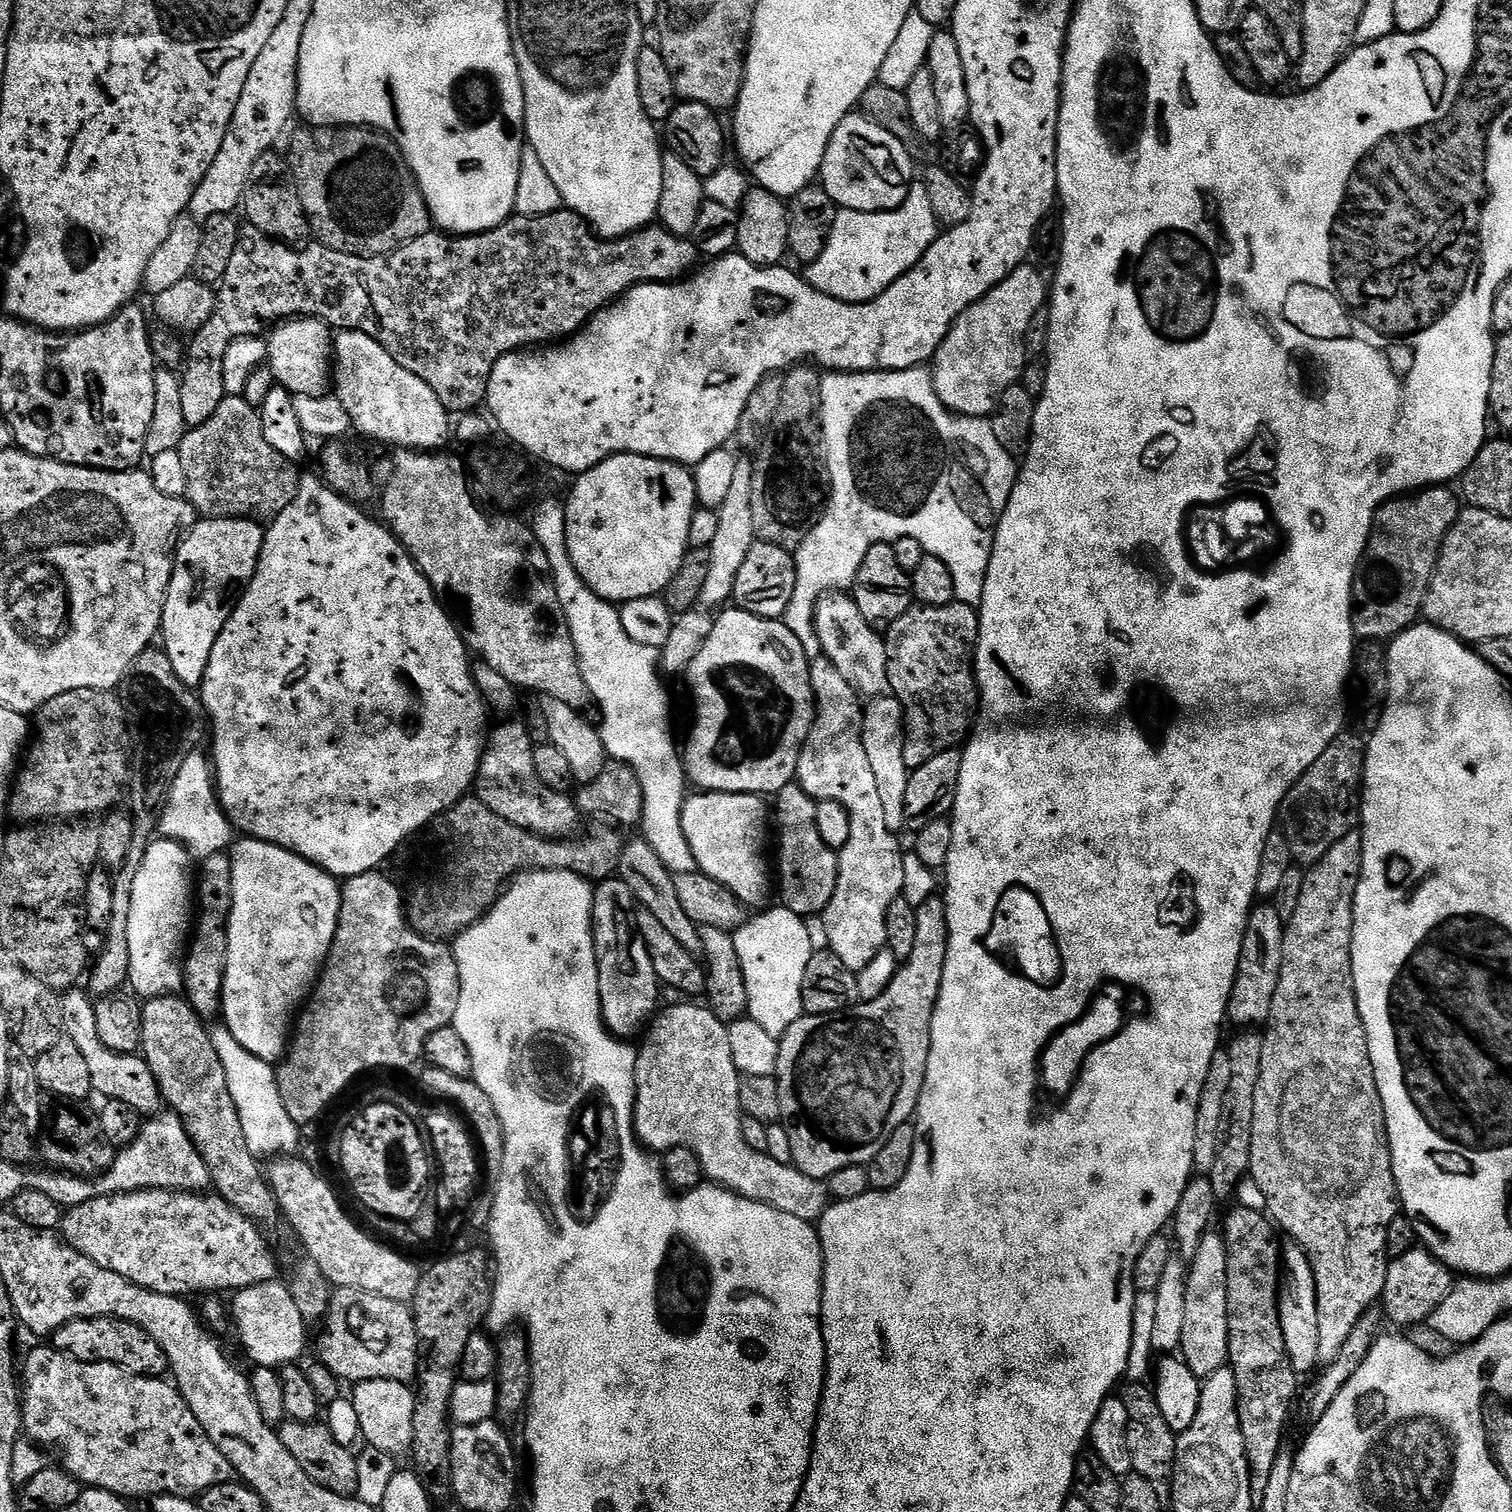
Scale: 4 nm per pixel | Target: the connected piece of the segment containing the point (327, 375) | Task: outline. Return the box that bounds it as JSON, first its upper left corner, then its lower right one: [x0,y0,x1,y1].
[267,318,334,398]

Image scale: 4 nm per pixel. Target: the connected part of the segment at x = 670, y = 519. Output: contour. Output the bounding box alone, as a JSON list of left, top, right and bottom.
[564,452,698,606]

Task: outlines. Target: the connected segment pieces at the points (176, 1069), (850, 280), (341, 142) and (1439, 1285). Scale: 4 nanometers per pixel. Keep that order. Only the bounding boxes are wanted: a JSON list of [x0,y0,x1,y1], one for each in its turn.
[[140,994,282,1226],[806,182,938,304],[286,126,433,256],[1382,1246,1454,1330]]

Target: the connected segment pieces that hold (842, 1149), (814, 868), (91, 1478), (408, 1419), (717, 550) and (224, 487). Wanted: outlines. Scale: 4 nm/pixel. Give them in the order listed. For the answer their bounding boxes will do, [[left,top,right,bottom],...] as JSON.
[[776,895,948,1181],[774,783,840,916],[20,1346,234,1502],[350,1380,415,1458],[700,459,757,609],[178,395,301,522]]

